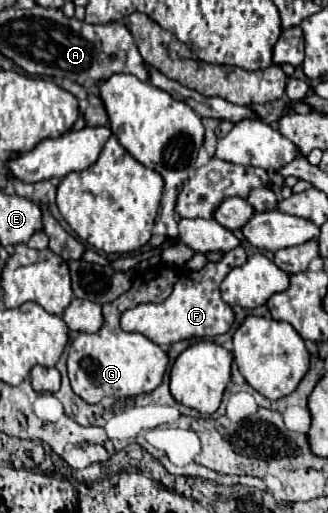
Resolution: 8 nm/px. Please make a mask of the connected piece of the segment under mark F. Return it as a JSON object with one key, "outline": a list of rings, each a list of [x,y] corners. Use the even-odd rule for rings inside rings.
{"outline":[[[239,245],[233,251],[225,253],[221,261],[207,263],[199,271],[189,271],[175,283],[173,293],[163,303],[145,303],[127,309],[121,315],[121,329],[127,333],[141,333],[157,345],[171,345],[191,337],[215,337],[227,333],[235,321],[235,313],[231,305],[227,305],[221,299],[219,283],[231,269],[243,265],[245,261],[247,261],[245,249]]]}

